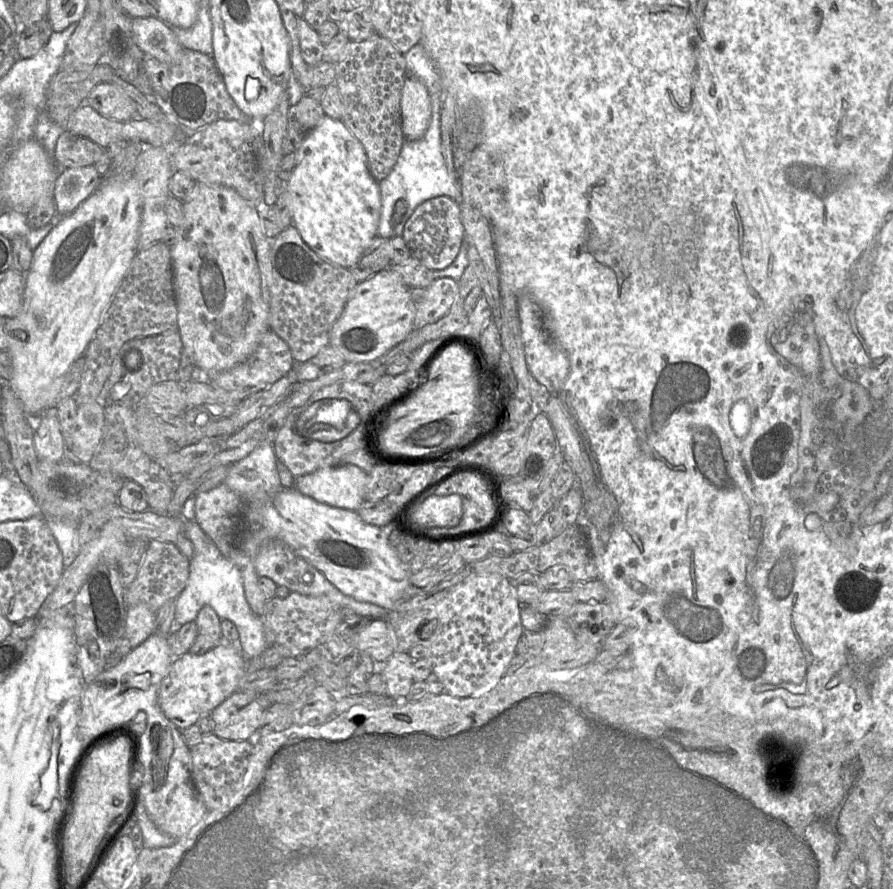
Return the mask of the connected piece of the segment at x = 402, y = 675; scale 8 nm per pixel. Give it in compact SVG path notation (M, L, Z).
M394 652L386 661L382 676L387 686L387 696L406 699L413 684L413 662L408 652Z

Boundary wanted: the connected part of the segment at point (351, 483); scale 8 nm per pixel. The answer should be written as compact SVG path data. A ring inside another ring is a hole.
M342 464L298 476L293 487L320 503L357 511L365 501L367 475L356 465Z

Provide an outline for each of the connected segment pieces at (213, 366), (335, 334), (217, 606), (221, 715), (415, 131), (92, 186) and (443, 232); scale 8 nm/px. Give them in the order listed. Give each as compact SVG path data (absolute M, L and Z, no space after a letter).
M196 183L184 202L184 218L171 246L172 274L177 305L177 329L184 353L208 378L249 358L269 328L269 262L272 239L263 230L256 205L235 190Z
M386 268L356 285L343 312L331 328L329 345L341 353L346 362L376 361L409 335L414 329L415 316L416 305L411 299L410 288L396 271Z
M185 521L184 534L192 542L194 554L190 560L187 584L176 598L175 624L182 626L195 621L200 609L208 605L221 620L227 619L236 625L239 632L238 646L244 656L248 660L257 657L267 647L264 627L262 618L251 610L247 602L240 569L220 553L196 521Z
M236 691L212 712L213 733L224 740L250 740L262 724L264 711L271 704L267 693Z
M407 75L401 96L402 131L409 141L425 134L431 121L431 101L424 83Z
M94 165L79 168L59 166L58 171L54 184L56 213L68 215L96 191L102 178Z
M438 196L421 203L406 222L403 239L411 256L427 268L447 268L456 259L464 241L460 204L448 196Z

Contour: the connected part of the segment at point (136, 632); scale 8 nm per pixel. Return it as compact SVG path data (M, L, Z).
M145 605L127 607L125 635L132 648L136 648L155 632L156 611Z

